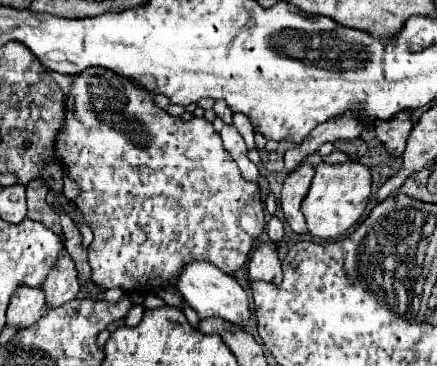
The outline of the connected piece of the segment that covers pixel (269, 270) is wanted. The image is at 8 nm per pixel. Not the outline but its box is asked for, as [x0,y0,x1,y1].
[248,243,282,285]

